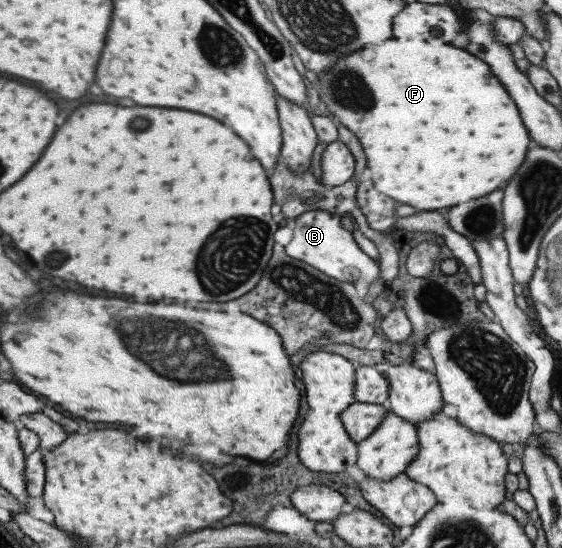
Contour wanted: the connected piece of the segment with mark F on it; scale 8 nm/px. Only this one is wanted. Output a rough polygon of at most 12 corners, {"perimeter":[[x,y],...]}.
{"perimeter":[[390,38],[317,74],[374,188],[443,211],[529,136],[459,44]]}

